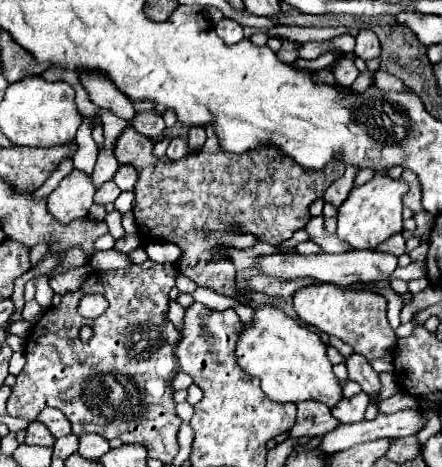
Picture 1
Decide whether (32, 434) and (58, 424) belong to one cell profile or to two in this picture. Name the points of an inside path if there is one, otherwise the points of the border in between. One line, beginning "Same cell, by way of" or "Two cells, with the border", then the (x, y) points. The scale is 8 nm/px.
Two cells, with the border (37, 419), (39, 422), (42, 422), (49, 429), (49, 432), (56, 439)

